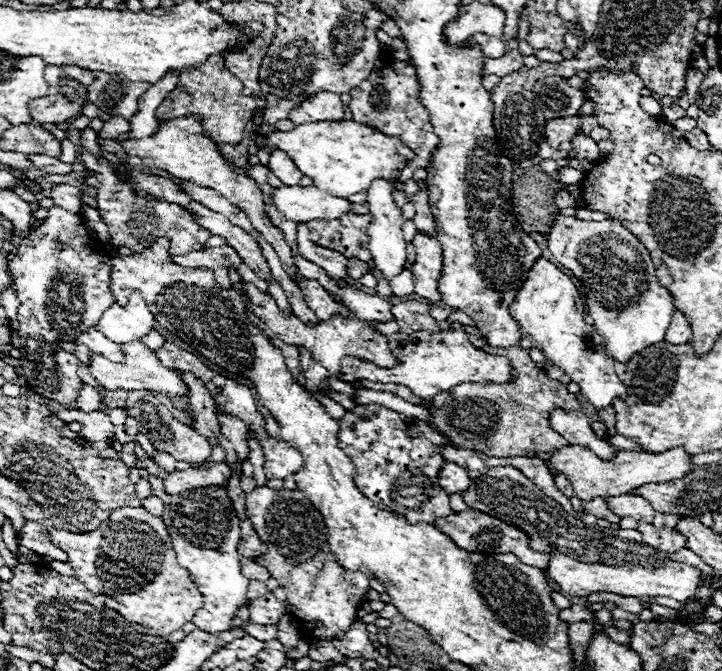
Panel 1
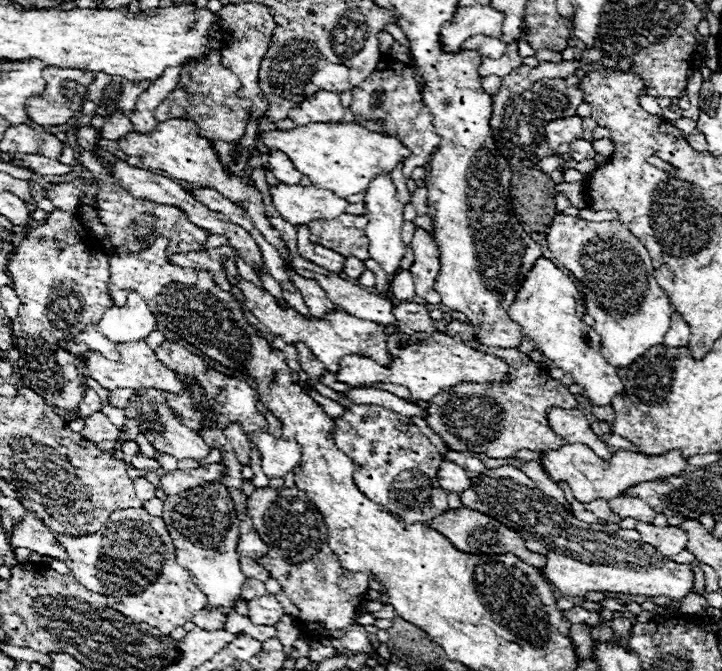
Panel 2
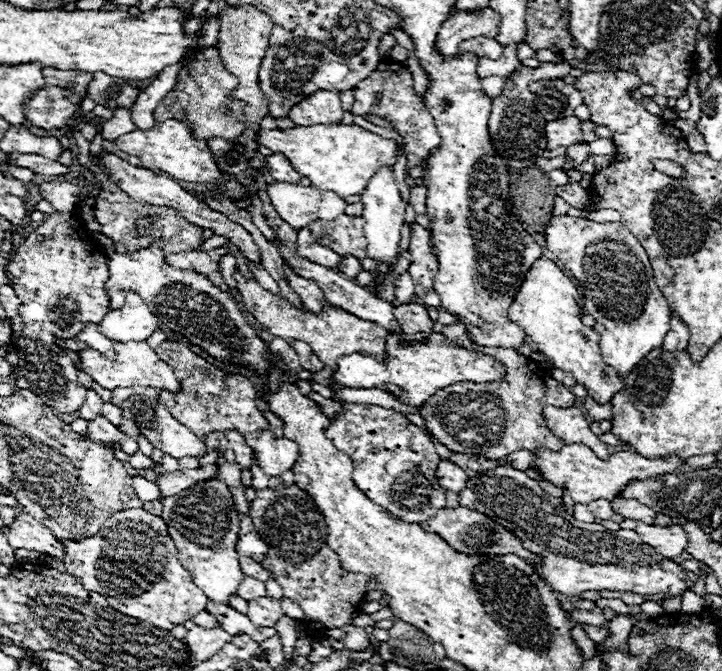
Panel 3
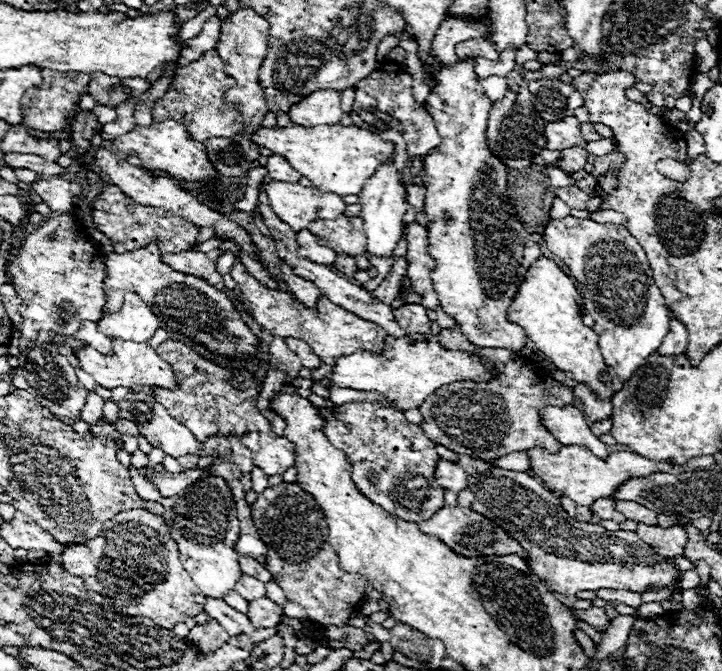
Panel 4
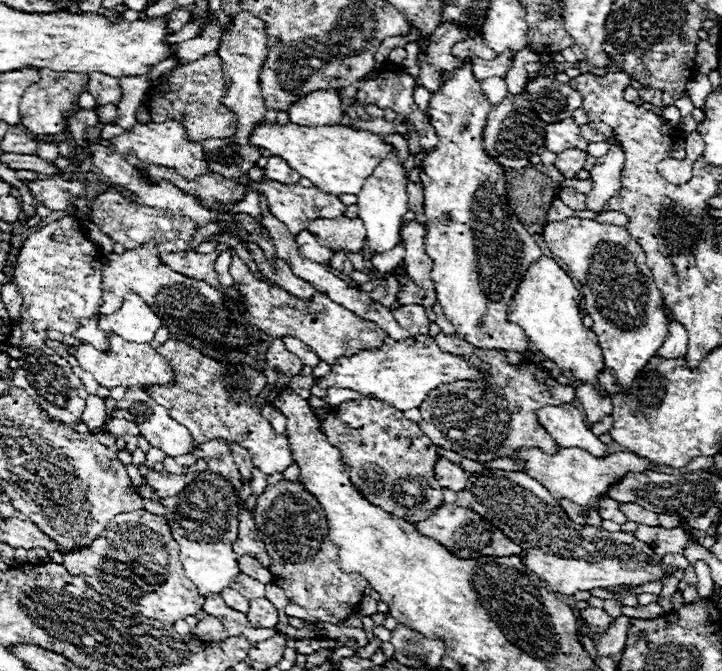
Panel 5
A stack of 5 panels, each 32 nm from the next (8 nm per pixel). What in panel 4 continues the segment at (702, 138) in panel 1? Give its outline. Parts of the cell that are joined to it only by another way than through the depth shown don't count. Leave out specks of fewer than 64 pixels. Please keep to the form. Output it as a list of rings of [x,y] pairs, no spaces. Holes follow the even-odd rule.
[[[692,130],[692,132],[686,136],[686,150],[688,150],[688,158],[690,158],[690,160],[696,158],[698,154],[704,154],[704,152],[706,152],[706,144],[704,144],[702,136],[700,136],[696,130]]]

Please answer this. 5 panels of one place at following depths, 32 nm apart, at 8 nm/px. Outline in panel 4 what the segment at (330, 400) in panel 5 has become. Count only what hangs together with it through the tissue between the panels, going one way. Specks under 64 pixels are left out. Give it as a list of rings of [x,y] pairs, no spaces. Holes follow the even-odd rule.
[[[328,388],[330,390],[330,396],[328,400],[336,406],[344,404],[344,402],[352,402],[352,400],[368,400],[368,402],[380,402],[380,404],[386,404],[390,406],[380,394],[368,394],[368,392],[356,392],[356,390],[348,390],[348,388]]]

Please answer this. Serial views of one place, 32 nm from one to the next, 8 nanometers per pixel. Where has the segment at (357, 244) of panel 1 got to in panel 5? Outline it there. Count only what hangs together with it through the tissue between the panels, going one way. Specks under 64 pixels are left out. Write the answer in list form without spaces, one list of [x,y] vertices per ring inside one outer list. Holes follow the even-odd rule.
[[[338,216],[336,220],[312,220],[306,228],[318,240],[318,244],[332,250],[346,250],[360,254],[362,242],[366,238],[366,230],[360,218]]]

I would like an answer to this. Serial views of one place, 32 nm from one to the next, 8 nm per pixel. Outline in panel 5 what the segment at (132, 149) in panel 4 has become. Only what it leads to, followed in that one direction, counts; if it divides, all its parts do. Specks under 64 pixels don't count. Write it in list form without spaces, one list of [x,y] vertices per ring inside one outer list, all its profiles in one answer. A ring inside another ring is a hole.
[[[166,120],[166,122],[160,122],[160,124],[156,124],[156,122],[148,122],[148,124],[136,122],[130,130],[126,130],[124,134],[120,134],[116,138],[110,138],[108,142],[116,148],[116,152],[132,154],[138,160],[144,160],[148,164],[160,164],[160,166],[166,166],[166,168],[174,168],[184,178],[210,174],[210,170],[204,162],[202,146],[198,142],[188,142],[184,136],[186,136],[186,130],[176,120]]]

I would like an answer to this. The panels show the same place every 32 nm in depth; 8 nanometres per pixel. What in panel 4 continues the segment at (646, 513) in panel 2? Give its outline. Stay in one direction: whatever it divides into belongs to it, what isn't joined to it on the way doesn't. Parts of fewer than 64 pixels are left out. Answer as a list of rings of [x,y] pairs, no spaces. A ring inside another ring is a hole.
[[[618,500],[616,502],[616,510],[622,512],[628,520],[634,520],[634,522],[642,522],[642,524],[648,524],[648,526],[656,526],[658,520],[656,520],[656,512],[636,504],[636,502],[624,502],[624,500]]]

